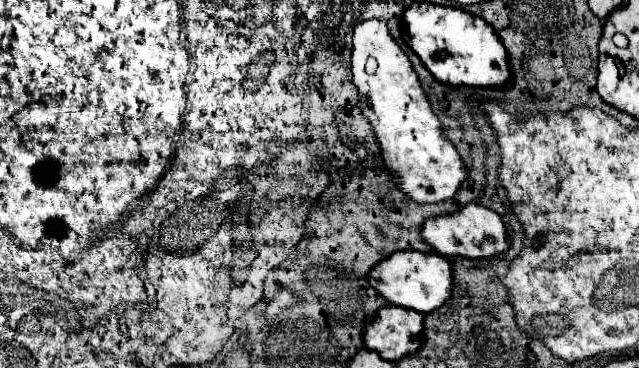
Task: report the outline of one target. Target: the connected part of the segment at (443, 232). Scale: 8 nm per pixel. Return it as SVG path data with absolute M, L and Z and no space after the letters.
M466 204L458 208L454 214L444 214L436 218L428 218L422 224L422 240L430 244L442 256L464 256L464 258L490 258L508 250L508 232L502 218L480 204Z

